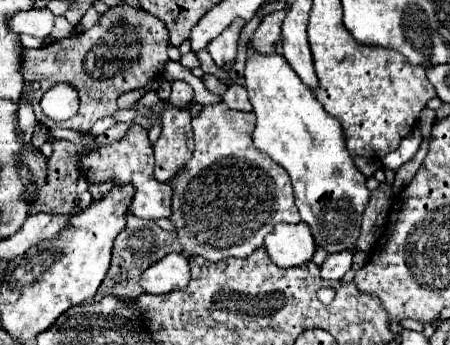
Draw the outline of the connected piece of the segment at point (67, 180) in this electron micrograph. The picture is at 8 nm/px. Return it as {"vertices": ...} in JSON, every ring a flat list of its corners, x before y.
{"vertices":[[66,139,52,141,54,153,48,161,48,179,40,189,34,213,72,213,76,209,76,181,78,171,78,149]]}

